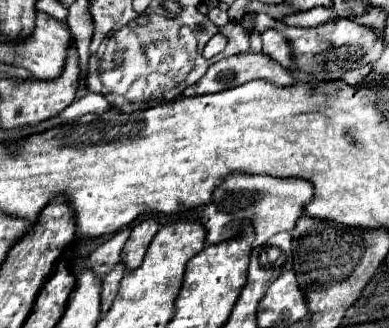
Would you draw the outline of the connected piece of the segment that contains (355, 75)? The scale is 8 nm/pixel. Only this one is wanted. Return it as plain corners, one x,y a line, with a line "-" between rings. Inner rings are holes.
371,64
364,65
358,69
342,73
340,79
344,80
347,84
357,86
365,81
366,76
373,70

